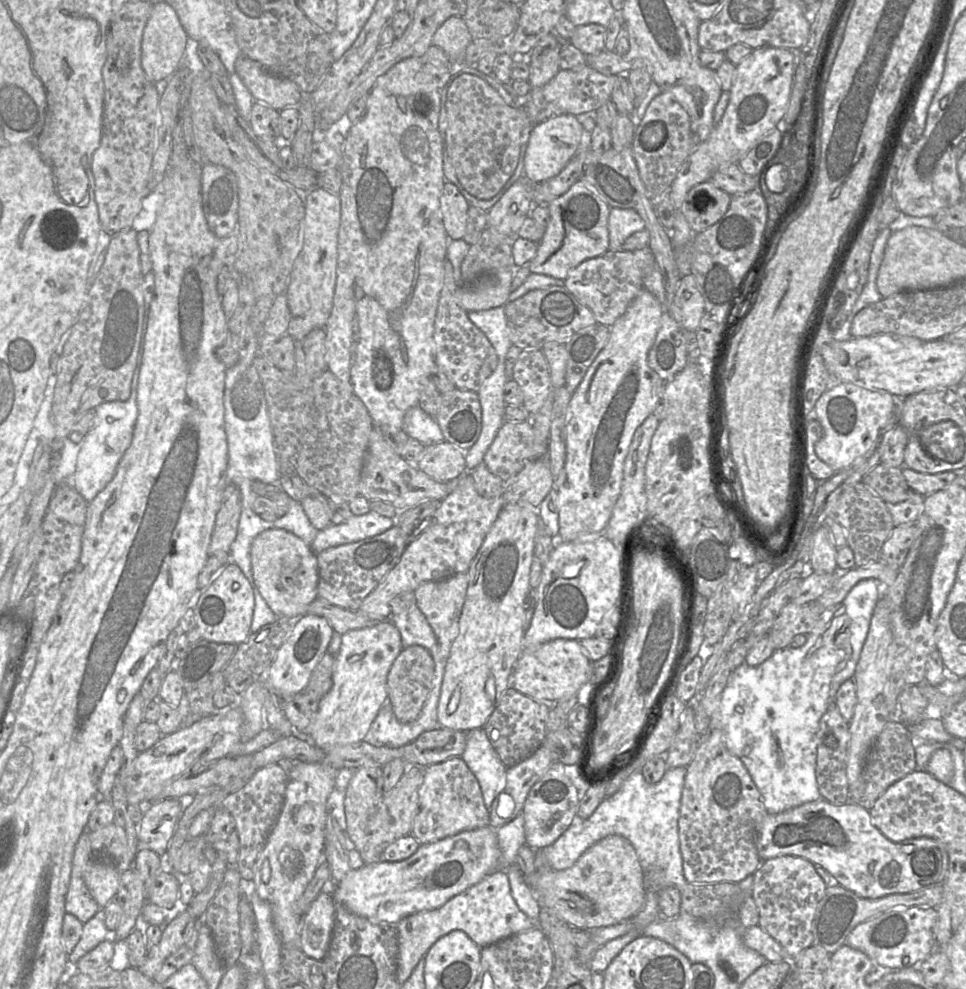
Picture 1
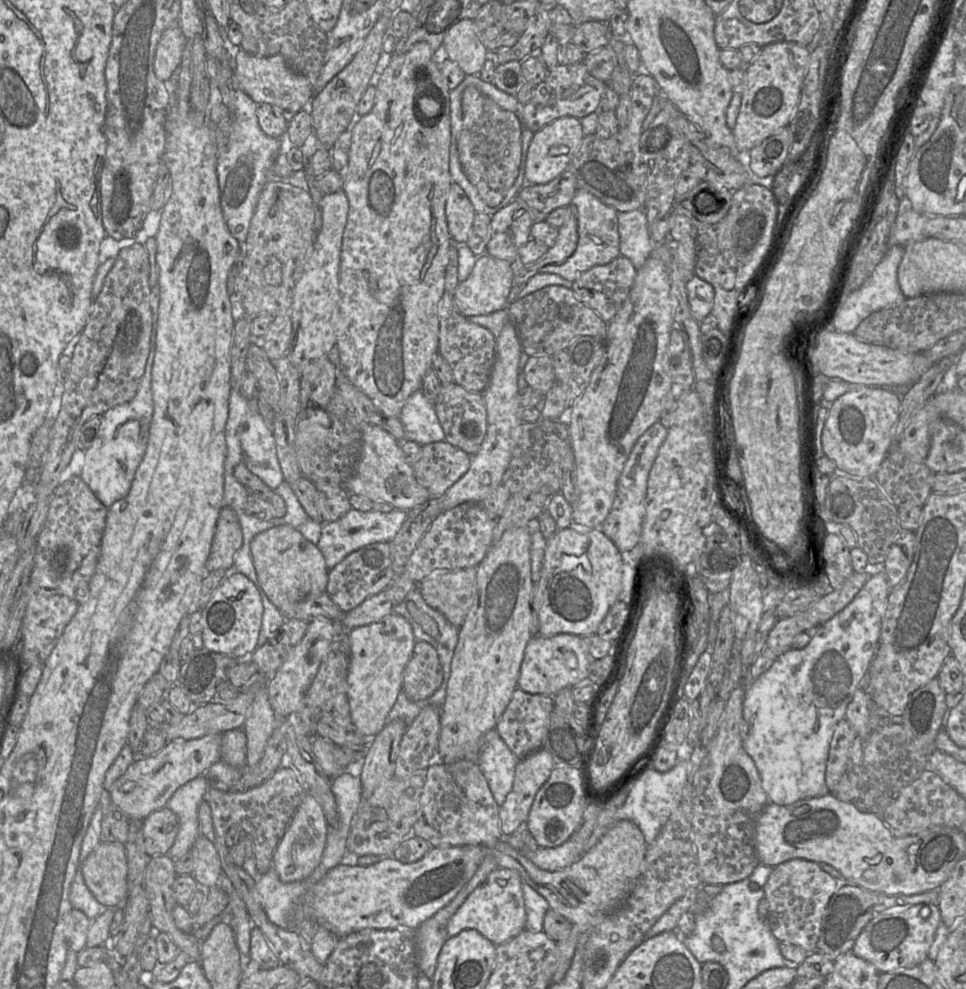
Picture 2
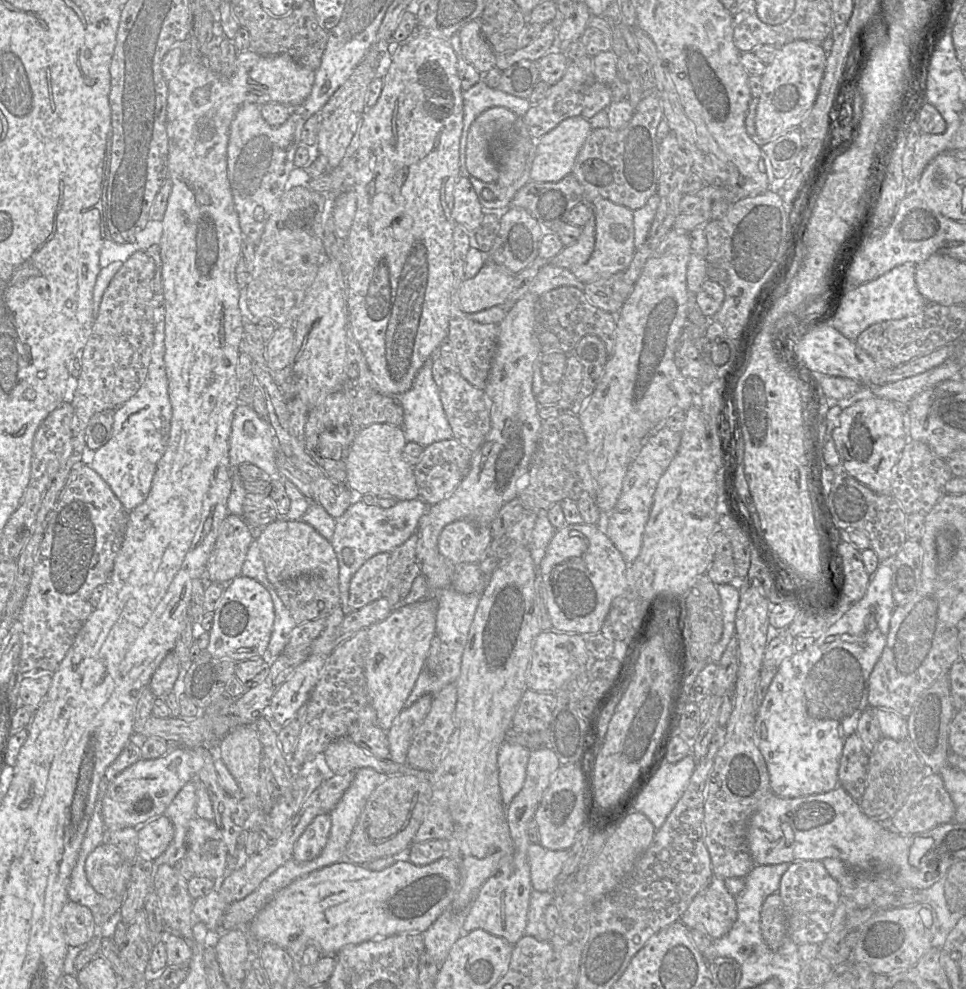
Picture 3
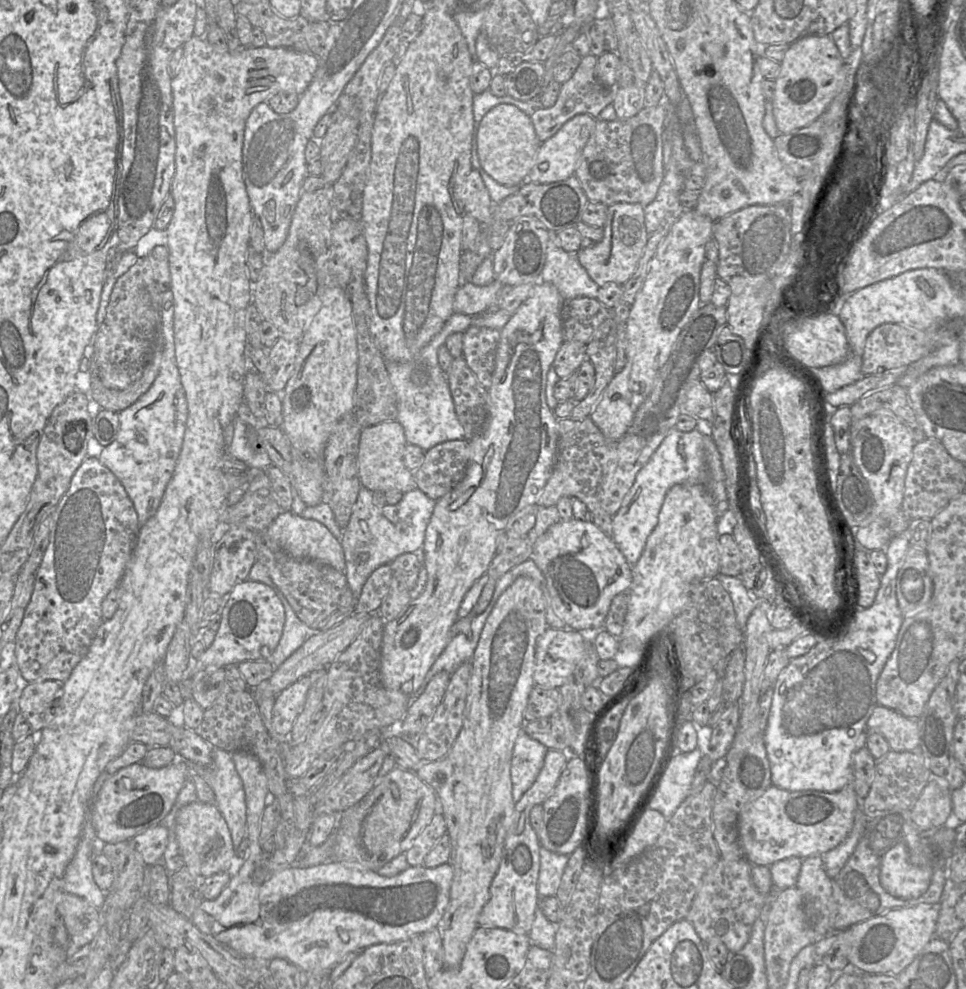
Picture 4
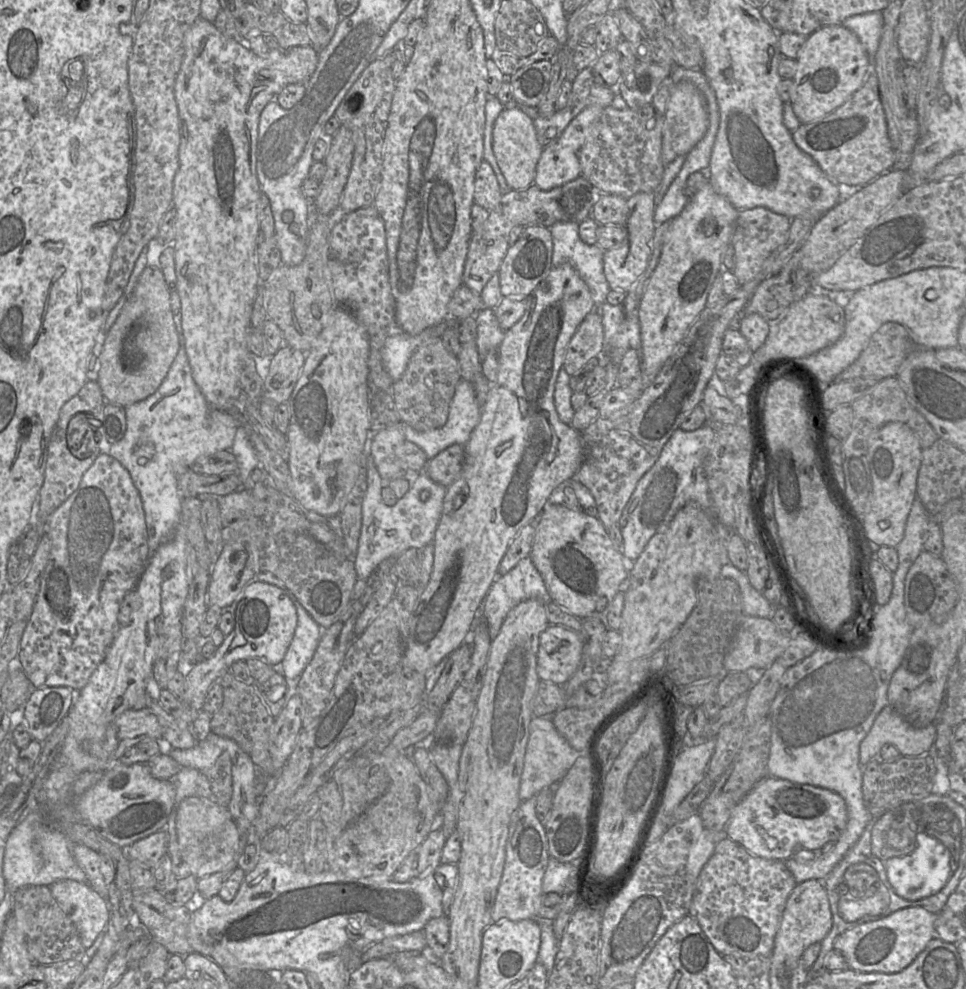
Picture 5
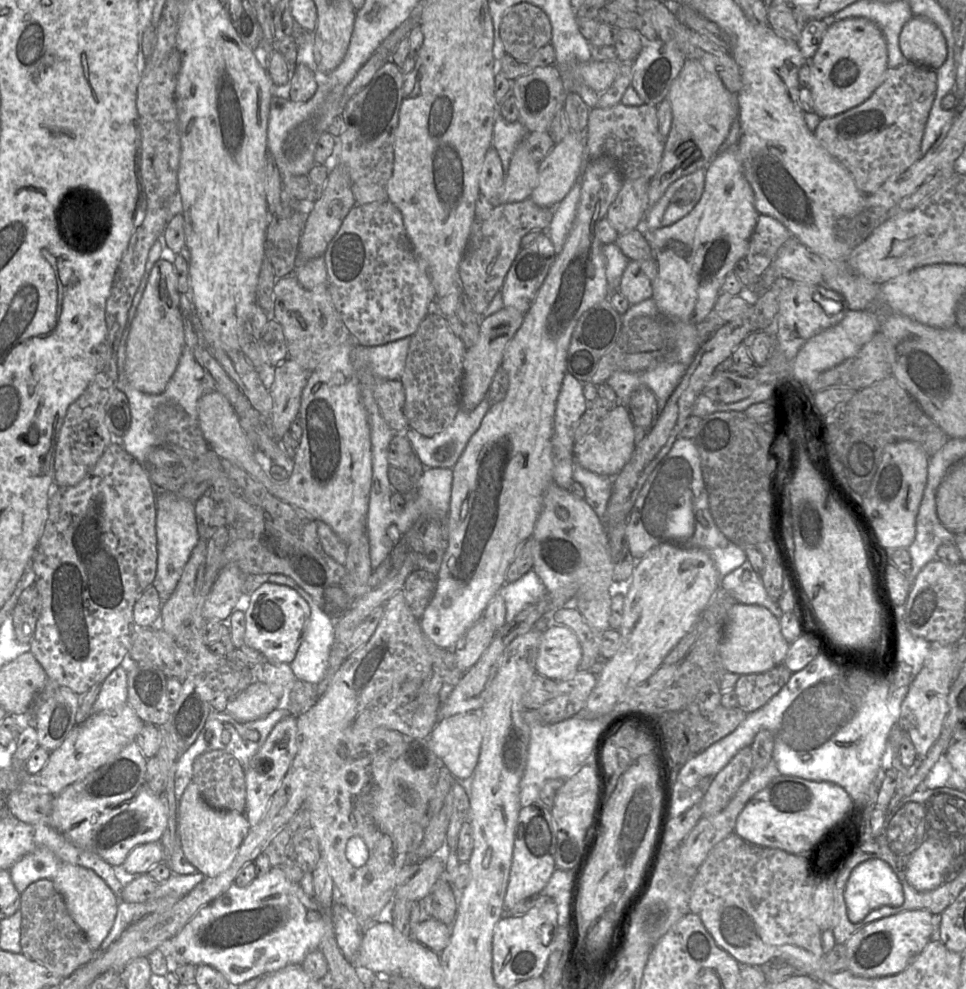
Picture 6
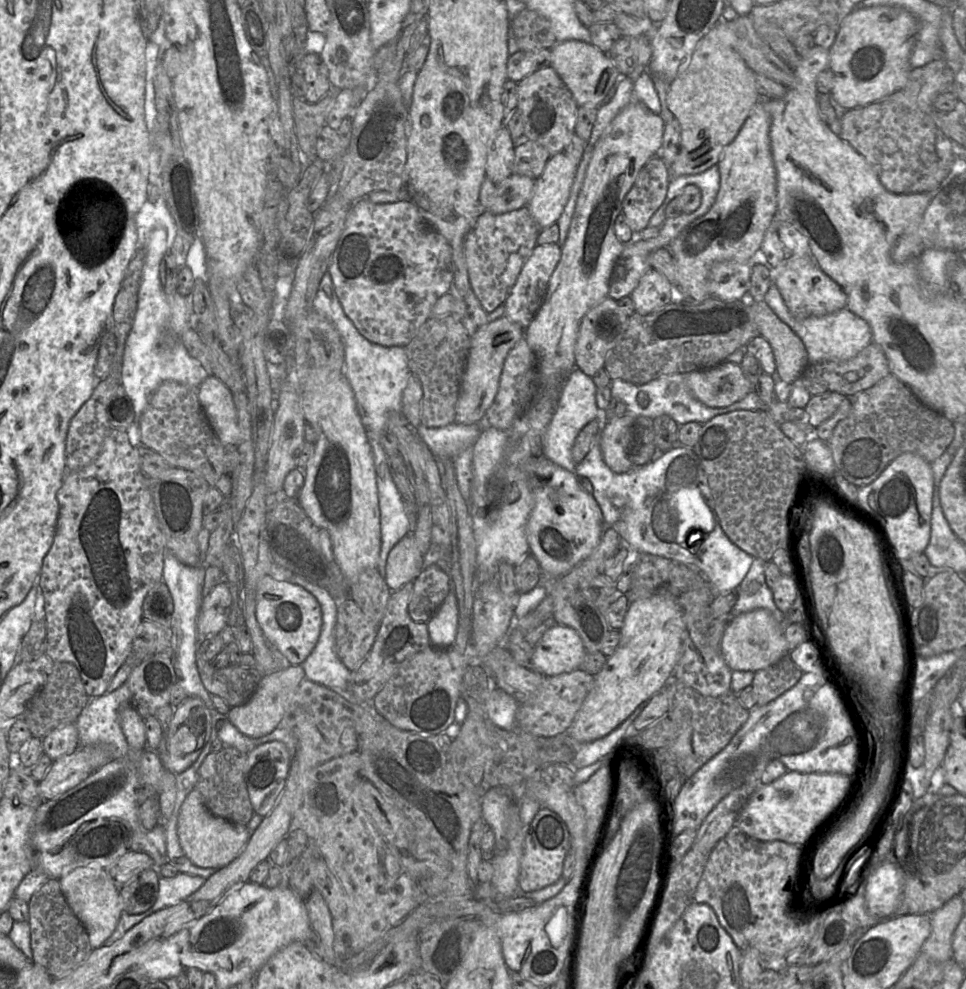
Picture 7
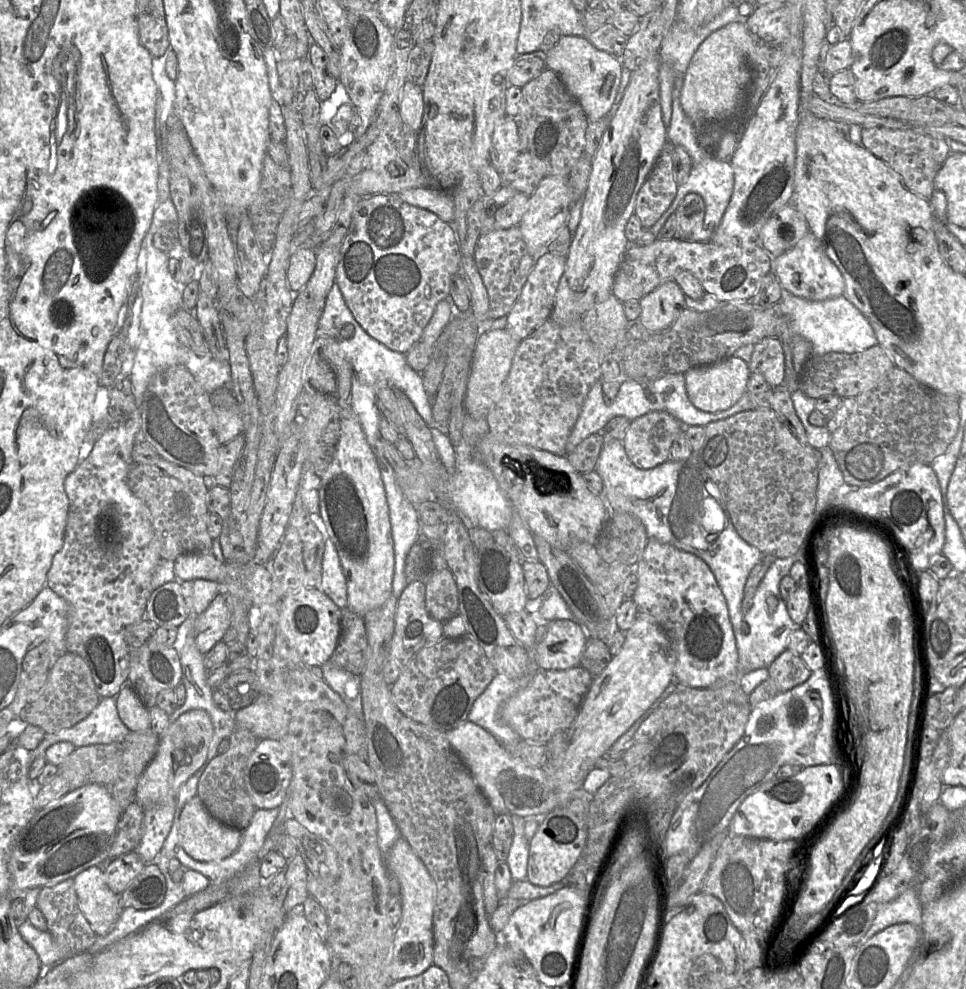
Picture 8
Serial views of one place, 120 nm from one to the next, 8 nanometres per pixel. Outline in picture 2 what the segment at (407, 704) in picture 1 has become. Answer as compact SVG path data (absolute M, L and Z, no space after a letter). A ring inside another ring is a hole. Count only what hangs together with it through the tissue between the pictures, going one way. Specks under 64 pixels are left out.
M425 641L416 642L410 660L403 671L402 692L411 701L430 698L442 683L442 666L435 648Z

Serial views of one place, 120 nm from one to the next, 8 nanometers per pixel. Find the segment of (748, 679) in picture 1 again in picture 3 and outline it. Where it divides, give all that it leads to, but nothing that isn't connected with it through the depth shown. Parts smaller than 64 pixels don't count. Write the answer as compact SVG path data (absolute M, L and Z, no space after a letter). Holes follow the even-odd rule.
M894 556L880 561L865 596L808 649L795 652L777 668L768 691L757 709L756 744L769 773L771 792L783 798L827 793L839 785L838 770L846 739L856 733L861 714L869 707L869 678L887 642L896 603L892 594Z

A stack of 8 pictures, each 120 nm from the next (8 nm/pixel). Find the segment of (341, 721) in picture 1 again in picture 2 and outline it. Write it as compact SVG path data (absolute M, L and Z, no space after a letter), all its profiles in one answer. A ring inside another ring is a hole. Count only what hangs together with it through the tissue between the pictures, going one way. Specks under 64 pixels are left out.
M395 613L376 623L350 630L348 637L347 697L350 716L357 731L370 741L386 725L387 716L402 691L403 671L411 658L416 639L411 624Z

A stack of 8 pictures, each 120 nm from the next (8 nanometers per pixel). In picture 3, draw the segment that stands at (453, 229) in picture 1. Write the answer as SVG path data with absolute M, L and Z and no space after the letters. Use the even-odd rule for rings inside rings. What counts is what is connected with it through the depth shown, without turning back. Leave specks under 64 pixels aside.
M461 176L454 189L452 216L456 226L460 226L469 234L474 234L479 228L484 214L485 210L471 182Z

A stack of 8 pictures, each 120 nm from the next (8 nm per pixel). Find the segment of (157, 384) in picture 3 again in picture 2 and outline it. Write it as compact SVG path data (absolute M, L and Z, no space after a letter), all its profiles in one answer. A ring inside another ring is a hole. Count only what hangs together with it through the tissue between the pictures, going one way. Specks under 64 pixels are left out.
M159 284L151 288L150 307L152 311L152 335L149 355L139 388L132 400L115 406L102 414L102 422L97 442L85 451L85 461L80 477L95 496L107 508L124 499L132 486L136 471L145 455L154 412L153 393L151 389L152 366L155 355L155 338L160 300Z

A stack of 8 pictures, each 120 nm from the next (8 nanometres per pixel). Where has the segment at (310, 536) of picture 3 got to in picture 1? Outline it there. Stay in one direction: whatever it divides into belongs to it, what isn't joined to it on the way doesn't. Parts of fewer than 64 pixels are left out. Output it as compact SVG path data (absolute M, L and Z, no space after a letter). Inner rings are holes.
M283 529L263 531L253 540L253 578L260 594L278 618L298 619L318 597L319 575L316 555L310 545Z

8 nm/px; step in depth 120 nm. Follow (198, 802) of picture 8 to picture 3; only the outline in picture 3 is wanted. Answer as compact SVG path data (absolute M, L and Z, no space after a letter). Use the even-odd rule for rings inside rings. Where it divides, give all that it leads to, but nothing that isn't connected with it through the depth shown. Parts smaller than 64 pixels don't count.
M195 816L189 823L187 833L186 856L192 862L194 875L207 877L213 880L226 877L227 871L227 847L223 836L214 821Z

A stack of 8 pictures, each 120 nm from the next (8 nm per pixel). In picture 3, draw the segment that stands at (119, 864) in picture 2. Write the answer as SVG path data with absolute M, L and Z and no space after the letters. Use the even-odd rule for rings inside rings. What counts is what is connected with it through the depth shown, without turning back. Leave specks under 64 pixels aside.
M98 845L86 858L85 873L94 890L106 898L124 894L130 879L130 864L114 845Z

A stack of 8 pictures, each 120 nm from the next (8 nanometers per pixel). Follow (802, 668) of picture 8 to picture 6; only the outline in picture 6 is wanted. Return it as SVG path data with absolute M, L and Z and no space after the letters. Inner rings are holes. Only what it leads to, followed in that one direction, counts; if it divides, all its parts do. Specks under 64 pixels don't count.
M780 664L766 672L740 675L733 691L746 714L763 707L789 681L792 672Z

